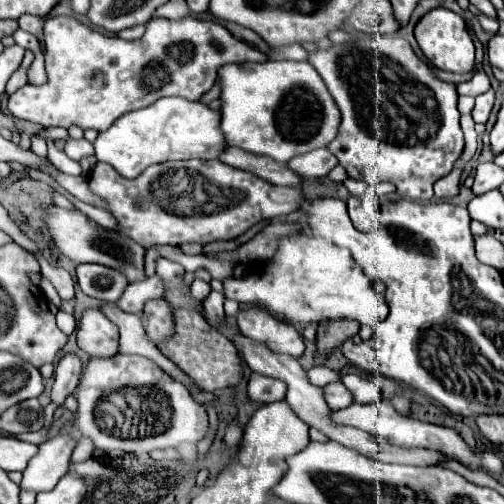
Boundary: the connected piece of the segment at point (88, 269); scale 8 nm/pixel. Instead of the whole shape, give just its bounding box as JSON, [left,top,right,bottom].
[77,263,129,301]

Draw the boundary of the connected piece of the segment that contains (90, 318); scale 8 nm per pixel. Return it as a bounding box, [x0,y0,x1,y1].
[77,309,119,357]

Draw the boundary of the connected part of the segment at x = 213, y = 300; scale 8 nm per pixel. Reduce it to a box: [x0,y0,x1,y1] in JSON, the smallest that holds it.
[203,291,225,325]

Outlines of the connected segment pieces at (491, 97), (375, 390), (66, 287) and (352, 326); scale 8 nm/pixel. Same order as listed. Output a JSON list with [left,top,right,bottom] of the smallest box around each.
[[473,89,495,123],[341,373,381,403],[35,255,73,299],[317,321,359,353]]

